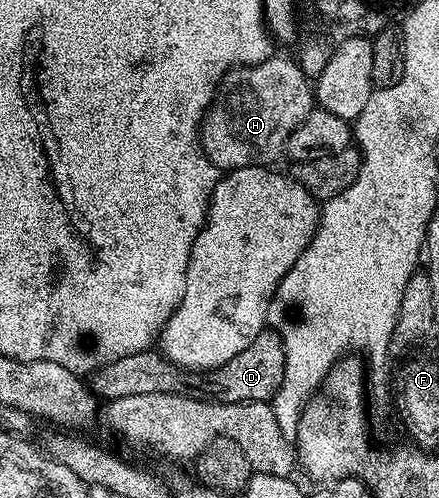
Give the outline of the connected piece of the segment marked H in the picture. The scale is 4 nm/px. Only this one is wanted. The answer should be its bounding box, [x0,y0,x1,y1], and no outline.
[199,56,313,172]

